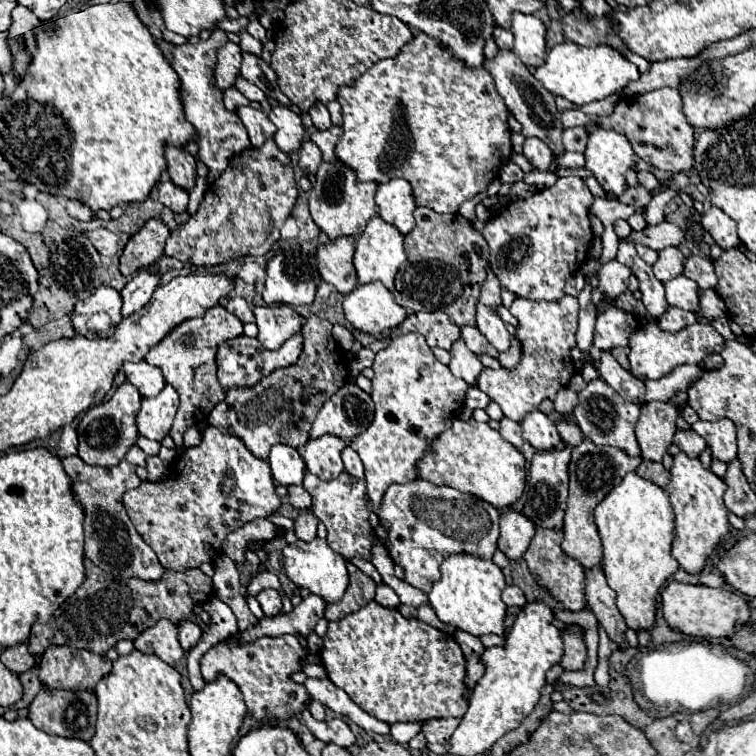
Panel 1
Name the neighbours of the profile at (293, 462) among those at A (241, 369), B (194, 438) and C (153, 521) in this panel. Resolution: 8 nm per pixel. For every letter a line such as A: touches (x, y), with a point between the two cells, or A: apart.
A: apart
B: apart
C: touches (271, 472)

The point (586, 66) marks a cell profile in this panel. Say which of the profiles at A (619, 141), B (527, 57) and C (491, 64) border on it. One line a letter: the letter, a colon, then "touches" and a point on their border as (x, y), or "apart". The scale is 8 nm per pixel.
A: apart
B: touches (544, 60)
C: touches (543, 84)

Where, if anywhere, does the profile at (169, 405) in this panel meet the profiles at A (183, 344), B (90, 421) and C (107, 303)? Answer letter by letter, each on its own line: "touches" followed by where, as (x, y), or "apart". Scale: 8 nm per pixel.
A: touches (178, 404)
B: touches (136, 417)
C: apart

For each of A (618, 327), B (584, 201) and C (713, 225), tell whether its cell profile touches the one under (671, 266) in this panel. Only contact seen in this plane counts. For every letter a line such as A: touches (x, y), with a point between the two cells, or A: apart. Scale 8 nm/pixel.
A: apart
B: apart
C: apart

